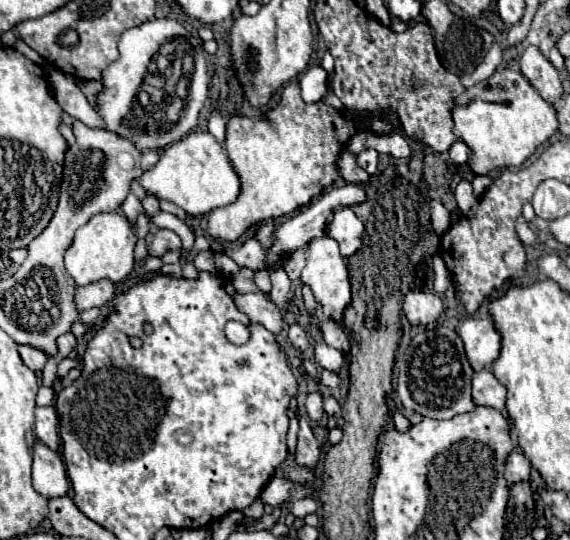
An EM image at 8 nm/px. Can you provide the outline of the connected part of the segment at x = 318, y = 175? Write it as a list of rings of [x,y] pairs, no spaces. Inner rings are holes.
[[[290,82],[284,88],[280,104],[270,110],[266,118],[252,120],[232,116],[224,148],[240,178],[240,196],[234,204],[210,212],[206,232],[220,242],[236,242],[250,226],[292,214],[296,208],[308,204],[326,186],[340,178],[334,162],[346,148],[348,138],[357,132],[357,118],[375,134],[392,132],[392,125],[386,124],[381,116],[340,116],[340,112],[322,100],[306,104],[300,98],[298,82]]]

